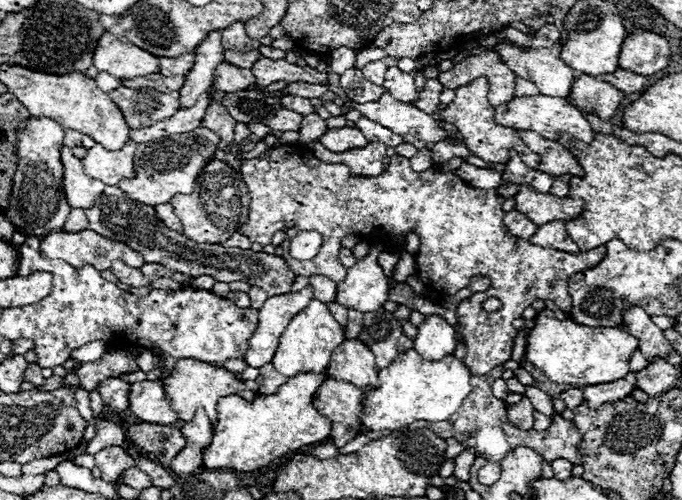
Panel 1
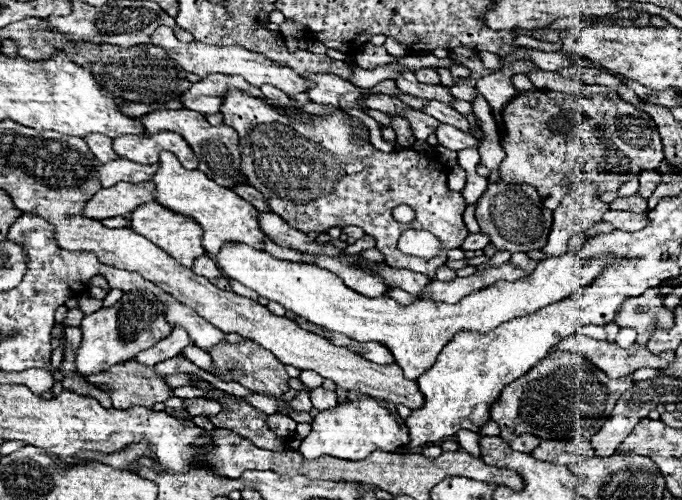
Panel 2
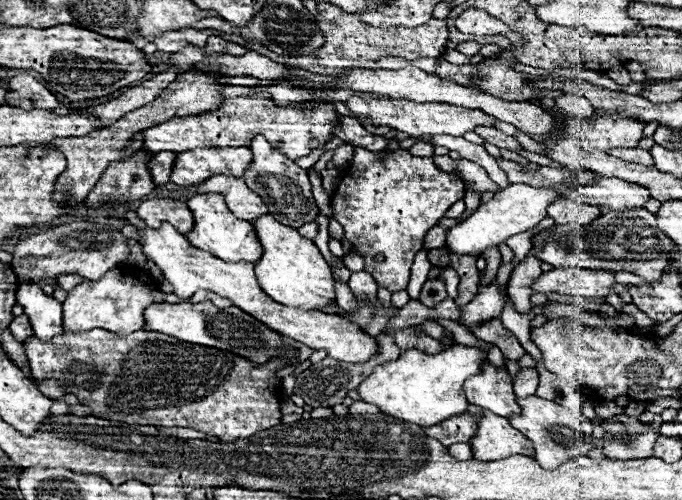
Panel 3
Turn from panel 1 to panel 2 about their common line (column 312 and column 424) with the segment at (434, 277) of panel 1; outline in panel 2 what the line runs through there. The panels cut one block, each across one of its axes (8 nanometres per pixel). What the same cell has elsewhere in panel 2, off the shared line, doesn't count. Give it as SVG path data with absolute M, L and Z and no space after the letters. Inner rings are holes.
M230 90L230 92L226 94L224 104L222 104L222 114L224 114L224 124L232 126L232 128L238 132L238 136L240 136L240 142L242 142L242 172L244 172L244 176L248 178L248 184L254 186L256 190L260 190L260 192L264 194L264 198L266 198L268 206L272 208L272 212L278 214L290 228L296 228L296 230L302 230L302 232L308 234L308 232L312 232L312 230L326 232L326 230L330 230L330 228L360 226L360 228L364 228L364 232L366 232L368 236L372 236L372 238L376 240L376 248L386 256L386 264L388 264L388 266L392 266L392 268L408 268L408 270L412 270L412 272L420 272L420 274L426 274L426 276L434 276L434 272L436 272L442 264L446 264L446 258L430 258L430 260L426 260L426 258L414 258L414 256L402 254L402 252L396 248L396 240L400 238L400 234L402 234L404 230L416 228L416 230L428 230L428 232L432 232L432 234L440 240L440 246L442 246L438 256L446 256L448 250L460 248L460 244L462 244L464 238L468 236L468 230L466 230L464 220L462 220L462 214L464 214L464 198L462 198L460 192L450 192L450 190L446 188L448 168L446 168L438 158L434 158L434 156L422 156L422 154L416 154L416 152L410 150L410 148L404 148L404 150L400 150L400 152L396 152L396 154L384 154L384 152L376 150L372 144L362 142L358 136L354 136L354 134L352 134L352 128L350 128L348 124L344 124L344 118L346 118L346 116L344 116L340 110L334 110L334 114L332 114L332 116L326 116L326 118L314 116L314 122L302 124L302 122L296 122L296 120L288 118L288 116L282 114L280 110L276 110L276 108L264 104L262 100L242 94L240 90ZM400 204L408 204L408 206L416 212L414 222L404 224L404 222L396 222L396 220L392 218L392 210L394 210L396 206L400 206Z

